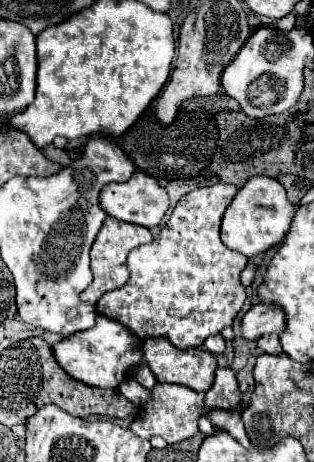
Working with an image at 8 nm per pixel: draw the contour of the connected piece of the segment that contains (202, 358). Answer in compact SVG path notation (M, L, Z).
M146 339L142 343L144 361L154 373L158 383L178 383L184 387L190 387L194 391L206 393L214 383L214 371L216 371L216 357L210 351L176 351L170 343L164 343L164 339Z

